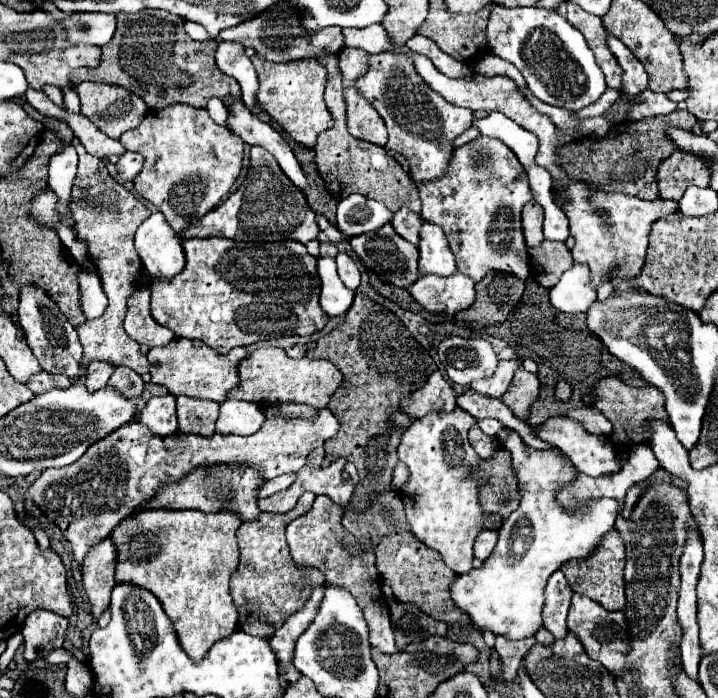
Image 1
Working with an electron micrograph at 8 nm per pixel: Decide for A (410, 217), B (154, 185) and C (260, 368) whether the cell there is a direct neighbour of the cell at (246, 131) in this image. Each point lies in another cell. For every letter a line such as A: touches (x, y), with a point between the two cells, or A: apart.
A: apart
B: touches (235, 134)
C: apart

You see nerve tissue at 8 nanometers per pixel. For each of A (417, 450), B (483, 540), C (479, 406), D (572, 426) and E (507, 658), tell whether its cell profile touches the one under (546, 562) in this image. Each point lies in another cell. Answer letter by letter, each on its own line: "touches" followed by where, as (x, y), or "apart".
A: touches (467, 571)
B: touches (494, 547)
C: touches (527, 443)
D: touches (566, 457)
E: touches (515, 640)

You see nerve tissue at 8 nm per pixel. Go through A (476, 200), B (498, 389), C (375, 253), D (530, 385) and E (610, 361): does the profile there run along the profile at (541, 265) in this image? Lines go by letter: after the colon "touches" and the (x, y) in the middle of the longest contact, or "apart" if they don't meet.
A: touches (529, 265)
B: apart
C: apart
D: apart
E: touches (538, 282)

